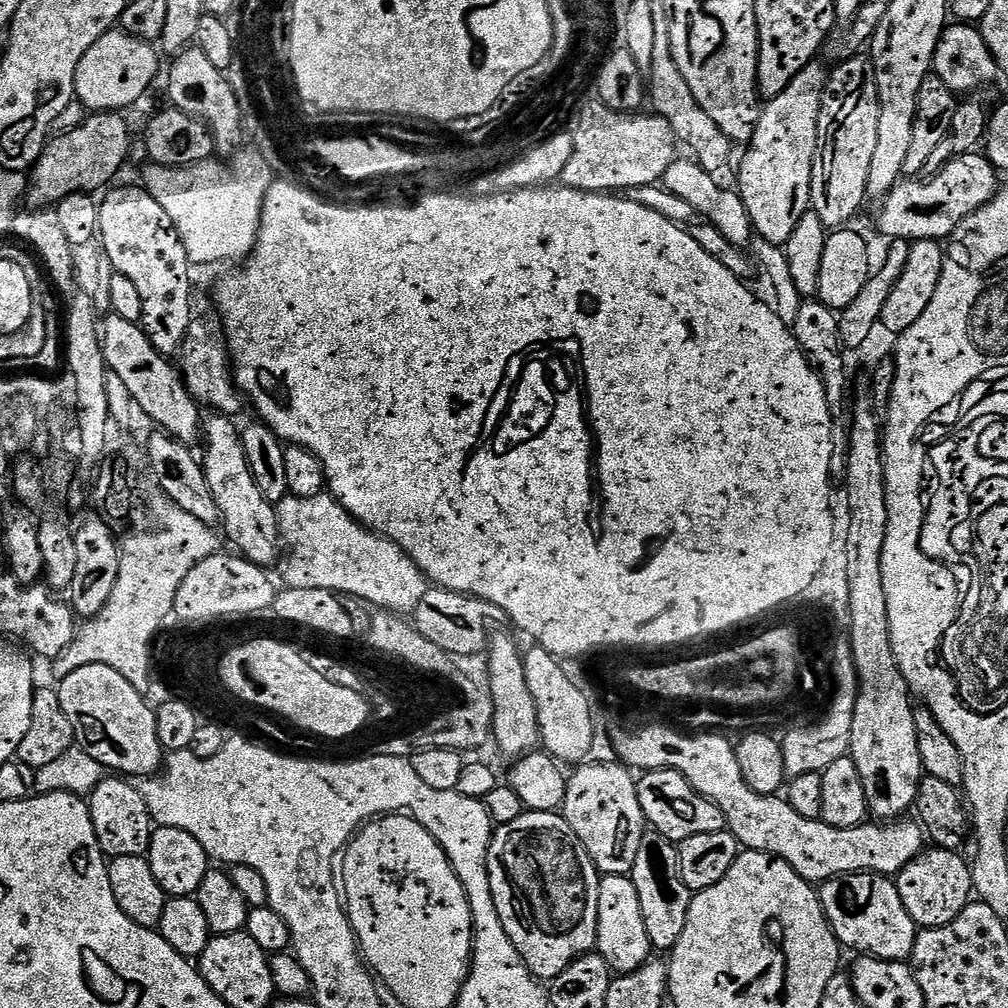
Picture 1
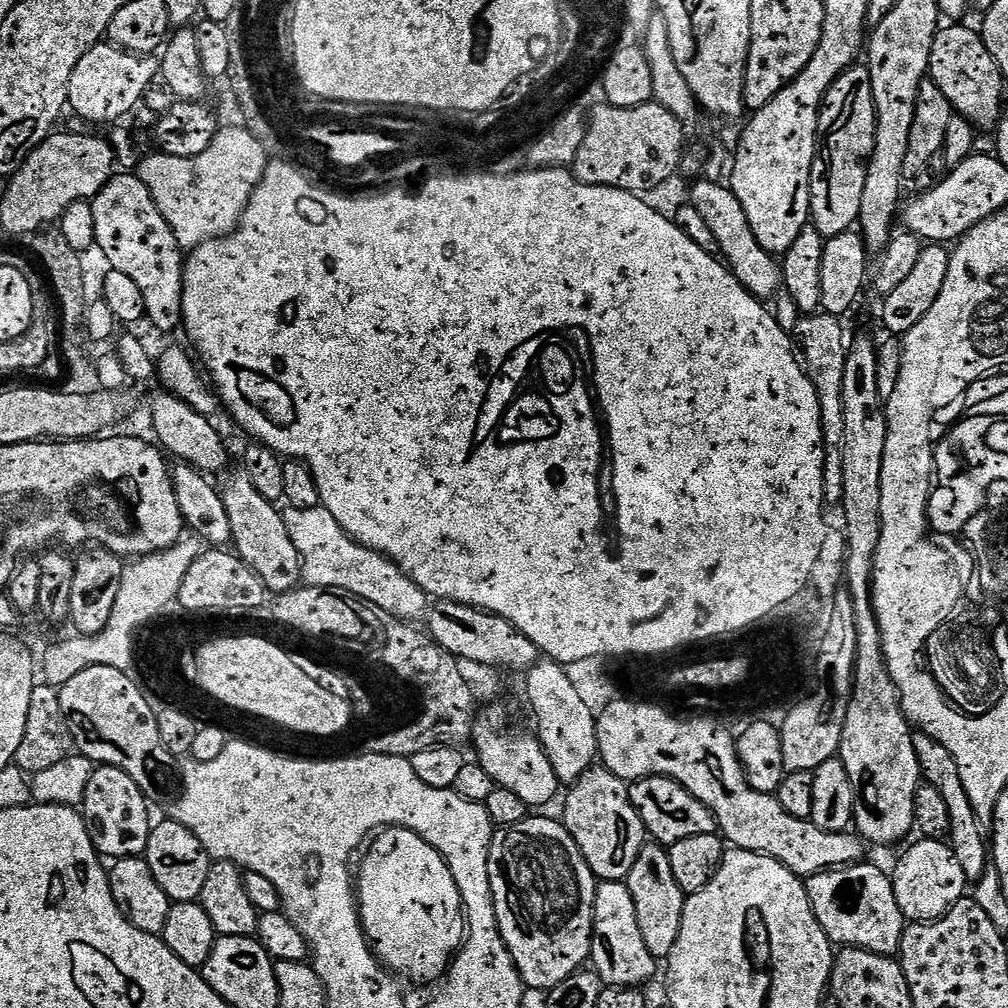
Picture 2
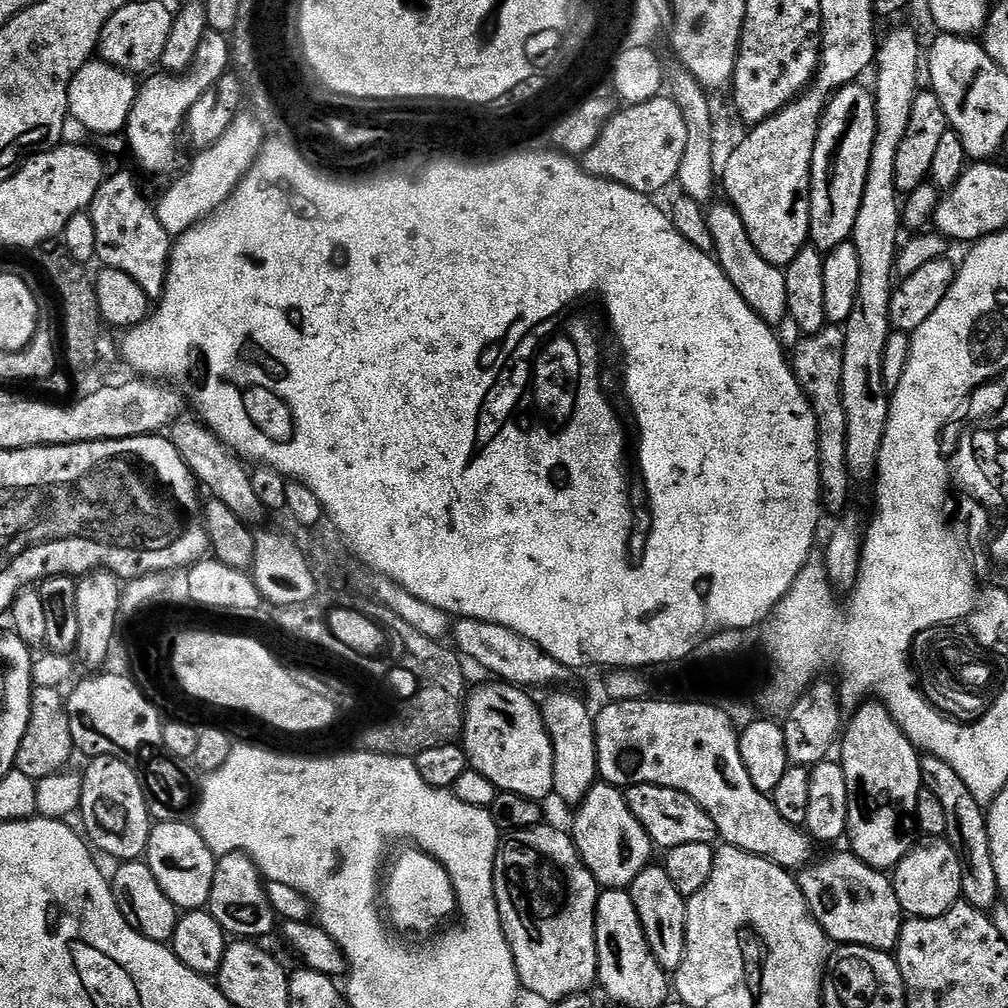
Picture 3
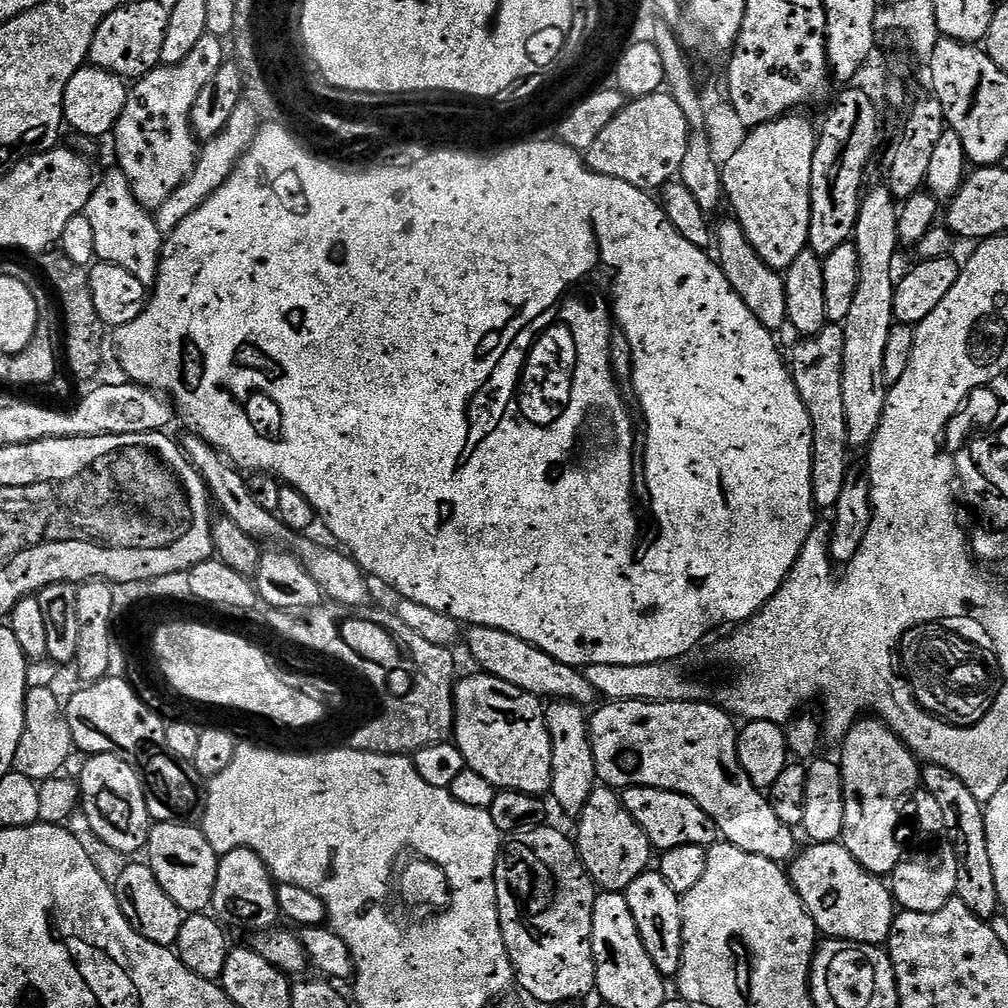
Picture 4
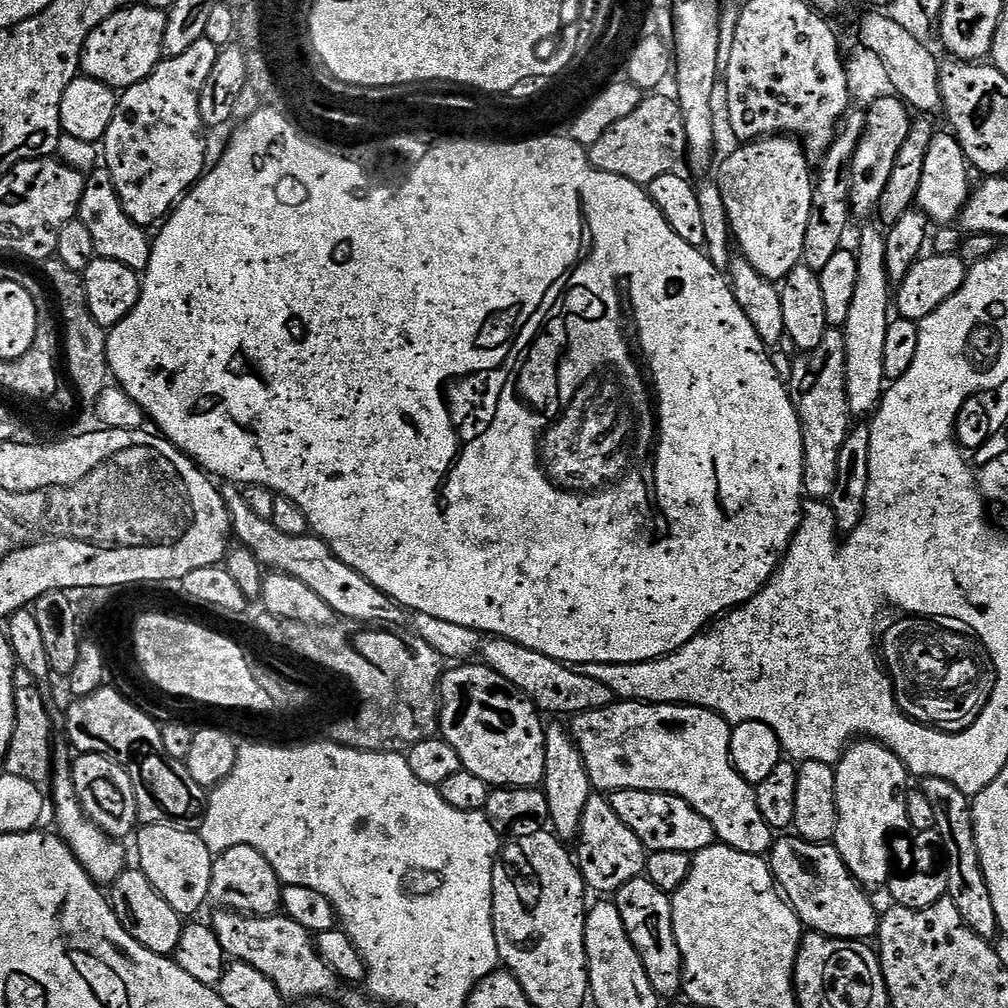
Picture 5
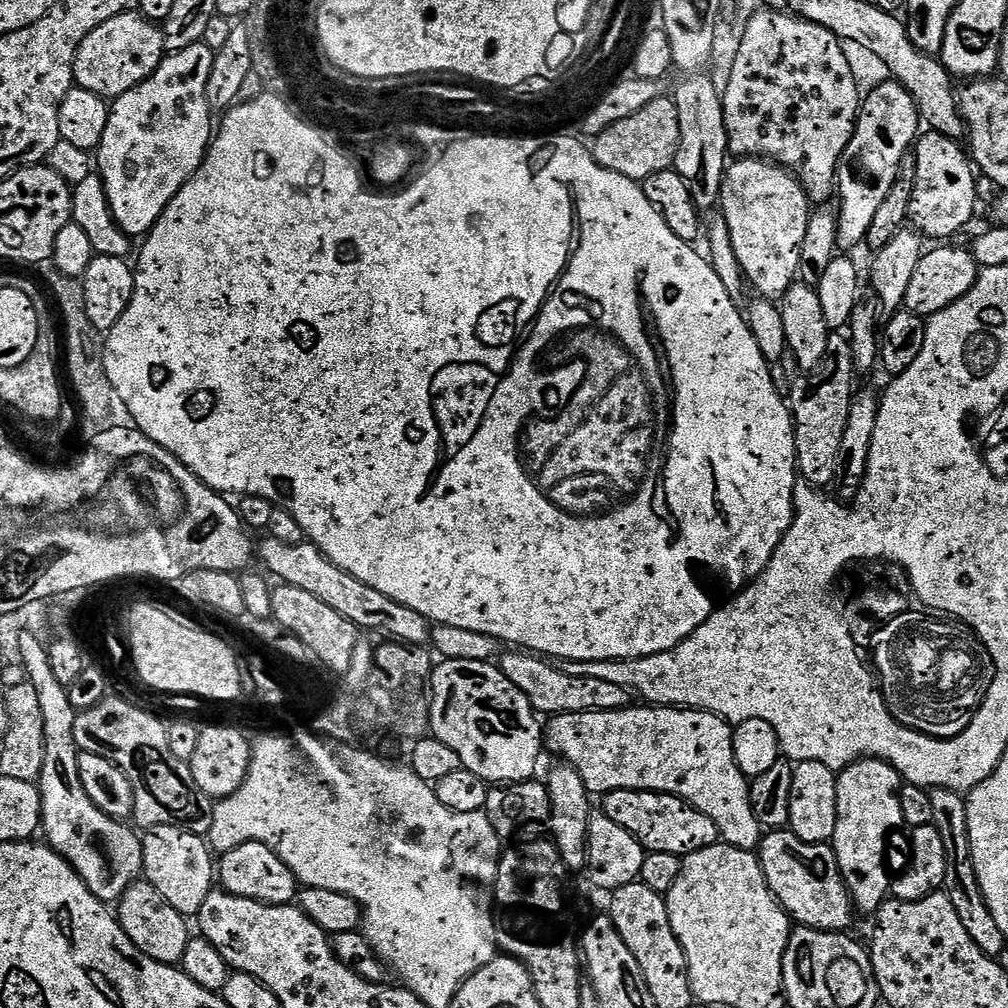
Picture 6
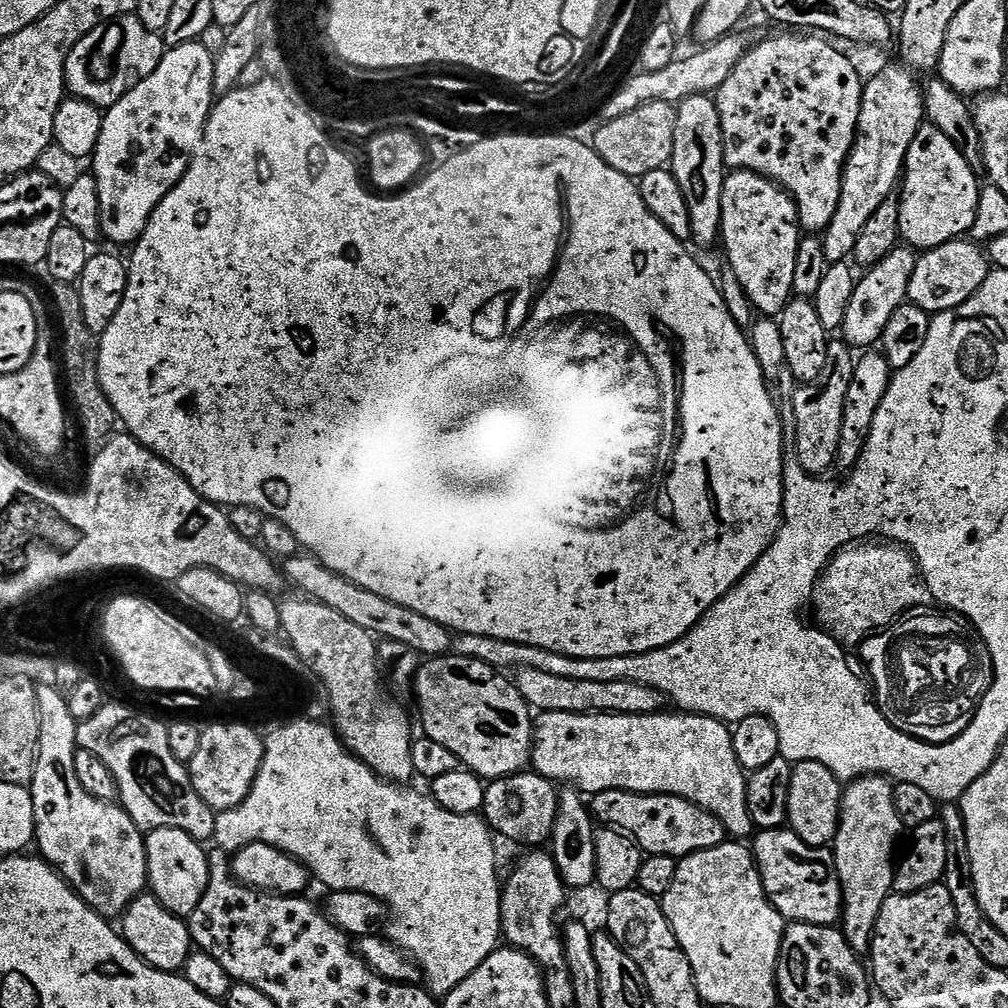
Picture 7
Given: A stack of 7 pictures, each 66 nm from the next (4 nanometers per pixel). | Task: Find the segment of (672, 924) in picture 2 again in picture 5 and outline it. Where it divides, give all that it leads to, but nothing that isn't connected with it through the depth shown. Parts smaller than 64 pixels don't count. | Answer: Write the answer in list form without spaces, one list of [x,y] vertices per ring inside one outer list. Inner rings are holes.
[[[637,878],[626,882],[614,894],[614,902],[618,906],[618,914],[622,914],[622,922],[626,926],[626,934],[630,934],[630,942],[634,942],[634,950],[638,950],[638,958],[642,958],[642,966],[646,966],[646,978],[650,978],[650,986],[654,986],[656,995],[661,998],[680,996],[684,982],[684,963],[678,950],[678,938],[674,938],[672,925],[672,897],[669,893],[658,890],[654,882],[647,878]]]

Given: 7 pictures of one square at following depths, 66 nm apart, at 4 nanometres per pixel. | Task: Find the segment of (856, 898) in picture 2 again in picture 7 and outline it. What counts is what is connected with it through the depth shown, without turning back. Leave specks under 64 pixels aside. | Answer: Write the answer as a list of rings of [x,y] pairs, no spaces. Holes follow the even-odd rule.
[[[787,827],[757,831],[755,840],[756,869],[760,871],[762,886],[785,921],[832,926],[841,919],[844,895],[836,873],[835,855],[827,847],[810,846]]]

